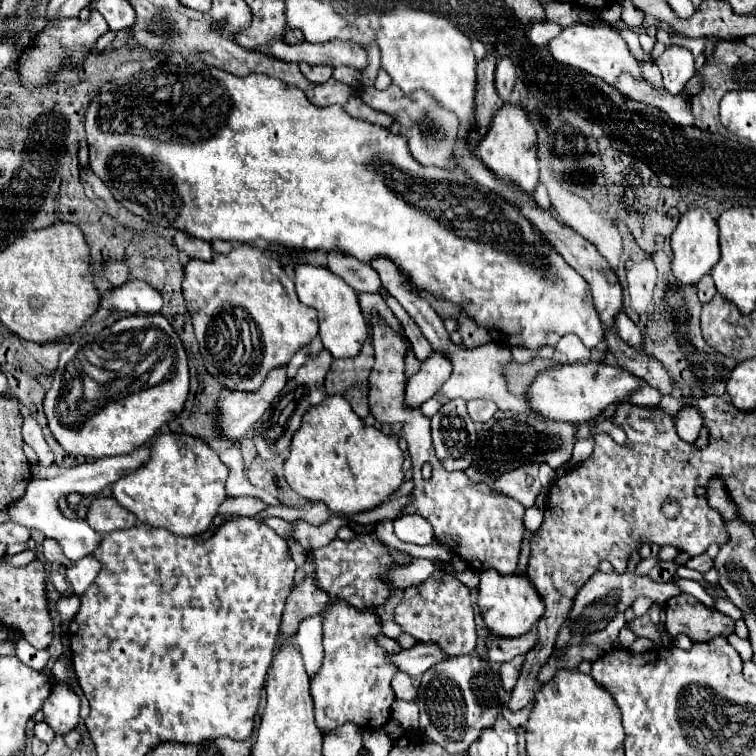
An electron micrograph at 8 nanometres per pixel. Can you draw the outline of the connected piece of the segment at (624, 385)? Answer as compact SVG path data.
M588 361L588 363L554 365L550 369L544 369L530 383L526 397L530 409L546 419L566 423L586 423L596 419L608 405L626 401L626 397L640 385L644 385L644 381L632 377L628 371L620 367Z

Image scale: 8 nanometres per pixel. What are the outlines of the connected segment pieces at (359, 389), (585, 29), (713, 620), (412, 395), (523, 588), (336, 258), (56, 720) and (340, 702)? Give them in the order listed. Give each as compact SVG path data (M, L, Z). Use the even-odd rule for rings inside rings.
M370 339L362 345L358 357L334 359L330 371L326 373L324 389L326 395L342 395L352 405L354 413L364 419L368 409L368 375L372 371L374 353Z
M596 21L594 25L572 25L572 27L564 27L562 33L552 39L548 45L548 51L552 53L552 57L556 57L556 61L560 61L562 65L586 71L594 77L600 77L602 81L606 81L608 85L616 85L618 77L622 73L630 73L636 81L642 79L642 67L640 67L640 59L636 59L626 41L620 37L620 33L608 25L606 21Z
M682 593L668 603L664 625L670 637L684 633L692 641L710 641L716 635L734 633L734 621L730 617L708 609L688 593Z
M432 351L416 375L408 379L406 387L406 403L410 407L420 407L424 401L434 397L444 381L448 381L452 373L452 363L444 353Z
M494 569L484 571L478 587L478 605L482 611L482 619L494 637L520 637L528 633L542 617L544 613L544 601L540 601L540 595L536 589L532 589L532 583L524 575L500 575Z
M332 249L328 253L328 269L334 275L342 277L356 293L382 291L382 283L380 283L378 273L368 263L362 263L356 257L342 253L340 249Z
M62 683L54 685L52 695L42 707L44 721L52 727L56 735L66 735L76 729L80 721L80 697Z
M334 601L322 613L324 619L324 663L320 671L310 679L310 691L314 699L316 725L322 733L340 725L354 723L362 729L384 727L390 719L390 707L394 703L392 677L396 667L388 661L388 653L378 647L376 635L380 635L380 619L374 611L356 611L344 601Z

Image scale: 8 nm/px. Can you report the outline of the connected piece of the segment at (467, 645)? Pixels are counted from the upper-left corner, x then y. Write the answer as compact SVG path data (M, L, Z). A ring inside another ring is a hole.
M432 575L424 583L408 587L394 613L394 623L418 643L436 643L446 655L470 653L476 647L476 625L470 589L452 575Z

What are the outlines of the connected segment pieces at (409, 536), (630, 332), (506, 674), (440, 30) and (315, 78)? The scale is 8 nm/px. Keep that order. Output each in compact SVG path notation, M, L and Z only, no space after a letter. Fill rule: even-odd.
M410 513L394 519L394 533L398 539L420 546L431 544L435 540L432 525L428 525L428 521L418 513Z
M618 313L618 317L616 317L616 327L618 327L618 333L620 333L620 337L628 343L628 345L632 345L632 347L640 347L642 345L642 333L640 333L640 329L624 315L624 313Z
M514 657L510 663L504 663L500 665L500 677L502 677L502 683L504 683L504 689L506 691L512 691L518 677L520 677L520 671L522 671L522 665L524 665L524 657Z
M396 3L390 11L380 15L378 21L378 47L382 53L382 67L392 77L392 83L398 85L404 93L416 89L426 89L434 99L448 111L454 111L462 123L462 129L470 131L474 119L474 93L476 93L476 57L470 49L470 39L456 29L450 21L438 17L436 13L422 11L408 3Z
M300 63L300 71L312 83L324 83L324 81L328 81L332 77L332 67L330 65L308 65L308 63Z

